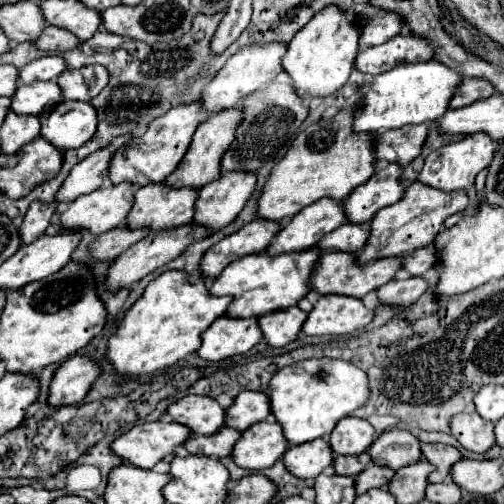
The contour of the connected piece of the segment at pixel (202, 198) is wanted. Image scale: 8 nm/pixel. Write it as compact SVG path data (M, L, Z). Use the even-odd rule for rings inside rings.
M227 171L199 191L193 221L209 225L213 231L235 221L257 187L257 175L251 171Z

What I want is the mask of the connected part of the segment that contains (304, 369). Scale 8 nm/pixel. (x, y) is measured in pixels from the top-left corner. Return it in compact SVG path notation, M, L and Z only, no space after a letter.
M307 359L283 367L269 381L271 415L281 425L289 445L301 445L327 437L335 423L365 405L369 397L367 377L361 369L339 359Z

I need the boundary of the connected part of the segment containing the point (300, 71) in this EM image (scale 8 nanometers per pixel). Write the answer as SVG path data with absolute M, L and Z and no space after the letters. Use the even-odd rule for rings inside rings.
M327 5L319 13L315 13L301 31L295 33L295 37L287 45L283 69L293 79L295 89L297 93L301 93L301 97L305 97L307 93L311 97L325 97L347 83L357 57L361 31L363 29L359 27L357 17L347 15L347 11L339 9L337 5Z

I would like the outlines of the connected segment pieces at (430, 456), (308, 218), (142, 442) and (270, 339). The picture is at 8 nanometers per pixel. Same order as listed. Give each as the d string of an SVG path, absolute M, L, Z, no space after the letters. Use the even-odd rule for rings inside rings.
M431 443L431 445L421 445L423 457L435 465L435 471L429 473L429 483L443 483L445 477L449 475L449 469L453 463L461 459L461 453L451 447L451 445L441 445L441 443Z
M323 197L313 205L307 205L279 231L267 247L267 253L279 255L317 245L327 233L347 223L347 213L341 205L341 201L333 201L331 197Z
M139 423L111 443L111 451L135 467L151 469L191 435L179 423Z
M289 307L259 317L259 323L263 329L263 337L269 345L285 347L299 337L305 319L307 319L305 311L301 311L299 307Z

